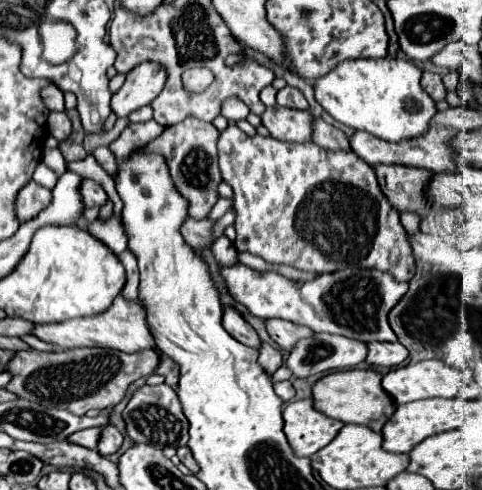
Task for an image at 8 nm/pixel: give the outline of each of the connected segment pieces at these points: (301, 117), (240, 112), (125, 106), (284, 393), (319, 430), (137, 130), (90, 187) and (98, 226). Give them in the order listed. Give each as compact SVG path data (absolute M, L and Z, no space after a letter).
M274 105L274 107L266 107L260 119L274 139L310 141L310 133L312 133L310 111L296 111L296 109L284 109Z
M230 97L222 103L222 109L220 109L220 115L226 117L228 121L240 121L240 119L246 119L248 117L248 107L238 99L238 97Z
M142 63L126 75L124 87L112 95L110 107L116 117L128 117L132 111L150 105L152 99L162 91L166 81L166 71L158 63Z
M280 381L280 383L274 383L274 393L278 393L282 401L290 401L294 397L294 387L290 381Z
M312 397L290 401L282 413L284 433L298 457L314 455L326 447L344 427L342 421L330 419L328 415L316 411Z
M146 121L146 123L132 123L112 145L110 151L116 157L116 163L120 165L122 159L126 159L134 149L150 143L154 137L158 137L158 133L162 133L164 127L158 125L156 121Z
M82 179L82 203L86 207L92 207L92 205L100 207L106 203L106 199L108 199L108 195L104 193L104 189L96 181Z
M108 217L108 219L96 219L92 223L84 225L86 231L96 237L100 243L104 243L112 253L120 255L122 251L126 251L128 245L128 237L126 237L126 229L122 225L122 217Z

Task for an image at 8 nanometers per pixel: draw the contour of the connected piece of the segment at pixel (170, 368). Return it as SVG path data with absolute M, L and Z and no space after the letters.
M160 355L160 365L158 365L156 373L160 373L160 375L164 377L164 383L166 383L166 385L170 385L172 389L176 387L180 371L178 371L178 365L176 365L176 363L174 363L170 357L166 357L166 355Z

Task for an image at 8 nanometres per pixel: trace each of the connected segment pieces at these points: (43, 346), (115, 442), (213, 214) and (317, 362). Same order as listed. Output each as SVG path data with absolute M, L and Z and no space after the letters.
M32 334L25 335L21 337L21 339L34 350L46 352L53 351L52 345L50 345L49 343L44 343L44 341L38 339Z
M106 423L100 429L102 429L102 437L98 441L98 449L96 451L102 453L102 455L116 453L120 449L120 445L122 445L122 433L112 423Z
M219 198L207 218L217 221L231 208L231 205L232 198Z
M316 333L302 339L292 349L286 365L294 377L310 377L332 369L350 369L362 363L366 357L366 345L342 335Z

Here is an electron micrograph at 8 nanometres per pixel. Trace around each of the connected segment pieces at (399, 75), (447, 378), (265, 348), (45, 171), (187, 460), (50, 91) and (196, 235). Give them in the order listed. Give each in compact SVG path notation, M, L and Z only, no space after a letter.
M350 59L338 63L334 71L326 73L324 77L318 77L314 81L314 97L324 107L326 113L330 113L338 123L344 123L356 131L366 131L370 135L376 135L386 141L400 141L400 139L412 139L422 135L428 129L430 119L436 113L434 101L426 95L426 91L420 85L422 71L404 59Z
M440 359L418 361L414 365L408 363L382 377L382 387L398 405L428 397L456 397L460 385L460 371Z
M262 343L260 355L258 355L258 365L266 369L266 373L274 373L282 365L282 355L278 349L274 349L270 343Z
M40 161L38 167L36 167L36 171L34 171L34 181L36 181L38 185L46 187L46 189L54 189L58 177L56 177L56 173L54 173L50 167L46 167L46 165Z
M180 447L180 449L178 449L178 457L180 457L180 461L182 461L192 473L198 473L198 463L194 461L194 457L192 457L192 453L190 453L188 447Z
M48 85L44 87L42 91L42 101L44 105L50 109L50 111L64 111L64 97L62 97L62 91L54 85Z
M186 219L182 223L182 237L184 241L192 247L192 249L204 249L210 245L210 229L212 229L212 221L208 219Z

